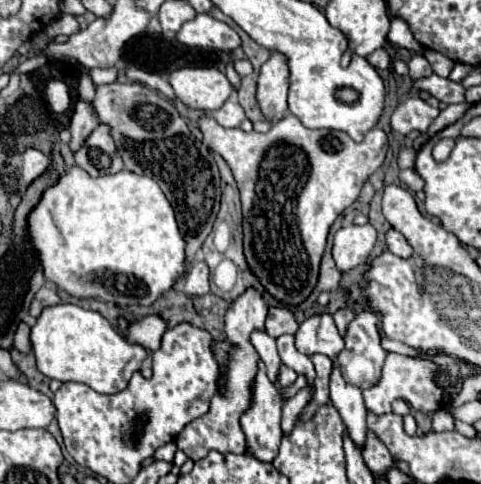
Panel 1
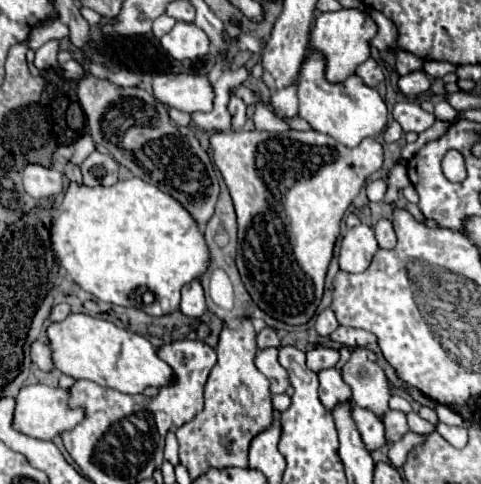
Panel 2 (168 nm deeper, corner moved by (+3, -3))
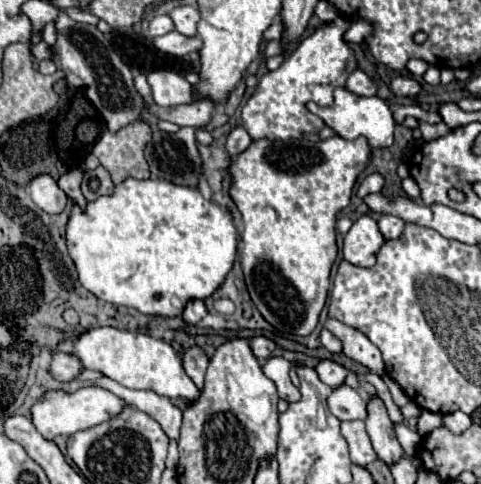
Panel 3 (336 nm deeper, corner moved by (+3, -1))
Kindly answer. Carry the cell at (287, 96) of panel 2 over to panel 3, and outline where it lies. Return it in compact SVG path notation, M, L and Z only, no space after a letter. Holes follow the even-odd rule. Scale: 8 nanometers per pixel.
M342 17L324 23L314 35L304 39L278 69L268 71L260 79L256 91L242 109L242 127L248 131L252 141L302 139L304 133L318 133L324 127L324 121L310 113L306 103L314 101L320 107L332 105L334 89L344 87L348 75L356 69L354 51L344 41L344 31L348 27L350 23Z

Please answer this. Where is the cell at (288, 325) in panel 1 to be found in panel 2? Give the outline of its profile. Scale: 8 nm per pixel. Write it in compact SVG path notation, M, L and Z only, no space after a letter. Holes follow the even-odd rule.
M264 327L258 333L258 349L266 349L266 347L280 347L280 337L272 327Z

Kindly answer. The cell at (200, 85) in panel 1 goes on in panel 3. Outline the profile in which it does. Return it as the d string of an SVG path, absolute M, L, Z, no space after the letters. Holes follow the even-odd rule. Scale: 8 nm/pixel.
M162 69L148 73L148 85L152 89L152 97L158 105L186 105L192 103L192 85L178 73Z

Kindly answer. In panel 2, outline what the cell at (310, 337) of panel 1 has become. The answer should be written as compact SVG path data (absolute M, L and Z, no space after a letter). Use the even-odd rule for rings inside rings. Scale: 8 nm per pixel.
M314 347L306 351L306 367L312 371L334 367L340 361L340 353L332 347Z

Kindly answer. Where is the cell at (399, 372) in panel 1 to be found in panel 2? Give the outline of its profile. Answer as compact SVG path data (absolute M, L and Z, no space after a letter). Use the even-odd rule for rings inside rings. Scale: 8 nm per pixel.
M354 407L352 417L354 417L356 427L358 427L360 435L362 435L364 445L366 445L370 451L382 447L380 441L386 440L385 428L380 417L378 417L374 411L364 409L364 407Z

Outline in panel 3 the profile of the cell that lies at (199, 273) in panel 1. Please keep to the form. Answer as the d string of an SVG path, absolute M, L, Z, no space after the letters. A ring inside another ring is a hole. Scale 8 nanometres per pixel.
M200 299L190 301L190 303L186 305L182 317L184 317L184 321L190 323L190 325L196 325L198 321L202 321L202 319L206 317L206 305L204 305L204 301L200 301Z

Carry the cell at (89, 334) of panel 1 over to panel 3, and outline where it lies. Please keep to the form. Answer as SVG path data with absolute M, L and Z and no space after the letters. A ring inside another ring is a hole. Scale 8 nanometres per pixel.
M96 327L82 333L74 341L74 349L74 355L78 355L86 369L100 371L124 387L154 391L168 399L182 397L190 403L196 403L200 397L200 389L184 371L182 355L170 343L154 339L152 335L138 331L122 331L114 327Z

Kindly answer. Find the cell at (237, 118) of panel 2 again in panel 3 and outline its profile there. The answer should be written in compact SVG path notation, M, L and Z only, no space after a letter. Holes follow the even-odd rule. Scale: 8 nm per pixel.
M236 127L236 129L232 129L232 133L228 135L226 151L228 151L230 157L236 157L236 155L240 155L242 151L246 151L250 143L252 143L252 139L250 139L250 135L246 133L246 129L244 129L244 127Z

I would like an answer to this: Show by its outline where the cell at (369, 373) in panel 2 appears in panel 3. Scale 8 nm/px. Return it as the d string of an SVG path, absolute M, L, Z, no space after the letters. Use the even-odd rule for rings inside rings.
M378 397L370 399L368 401L368 411L370 411L370 415L366 419L366 429L368 429L368 435L372 439L372 447L378 455L378 459L386 467L390 467L392 463L398 463L406 453L396 439L394 427L392 427L392 421L390 421L388 413L386 413L384 403Z

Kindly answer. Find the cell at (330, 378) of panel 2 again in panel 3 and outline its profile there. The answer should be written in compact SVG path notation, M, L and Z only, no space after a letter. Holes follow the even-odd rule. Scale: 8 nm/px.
M342 385L338 389L332 391L332 395L328 397L328 405L334 417L338 417L340 421L348 421L348 419L366 419L368 411L366 411L366 399L350 389L348 385Z

